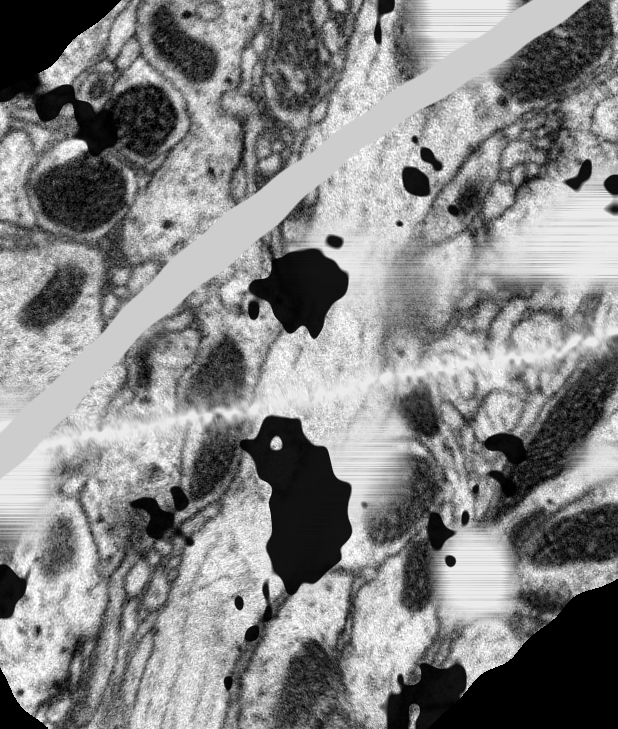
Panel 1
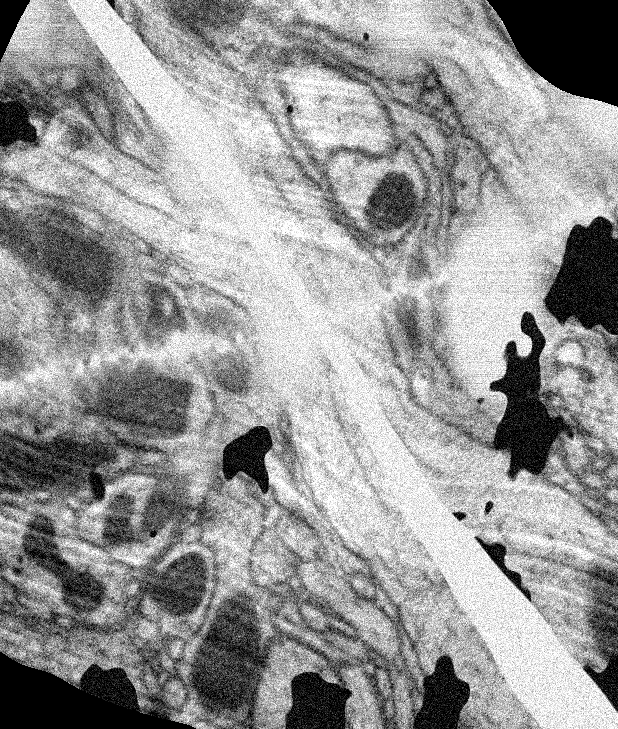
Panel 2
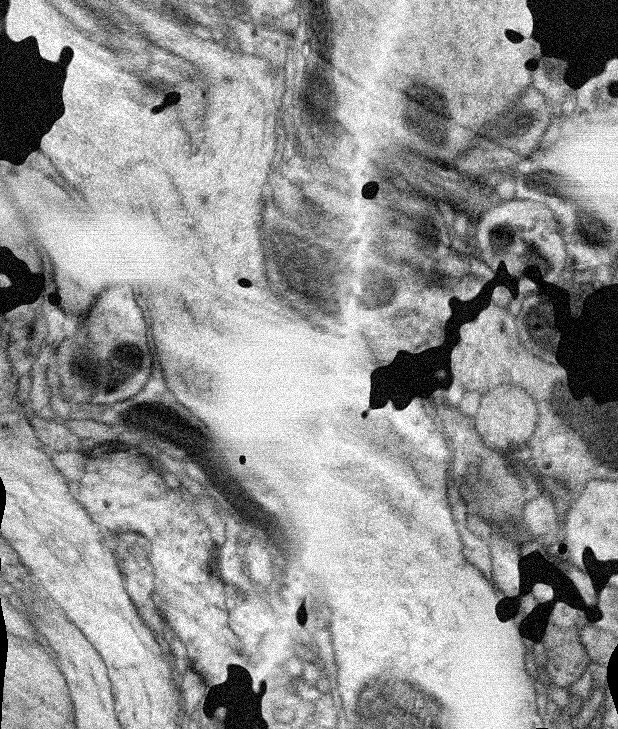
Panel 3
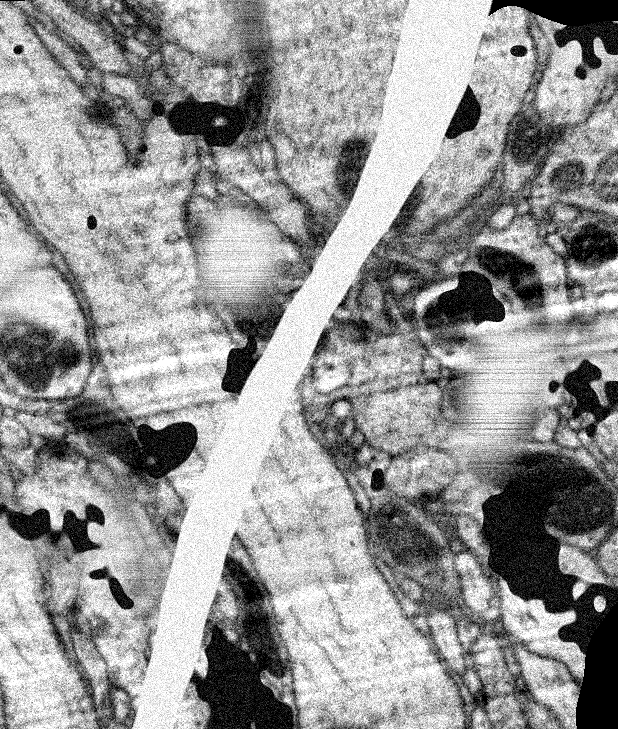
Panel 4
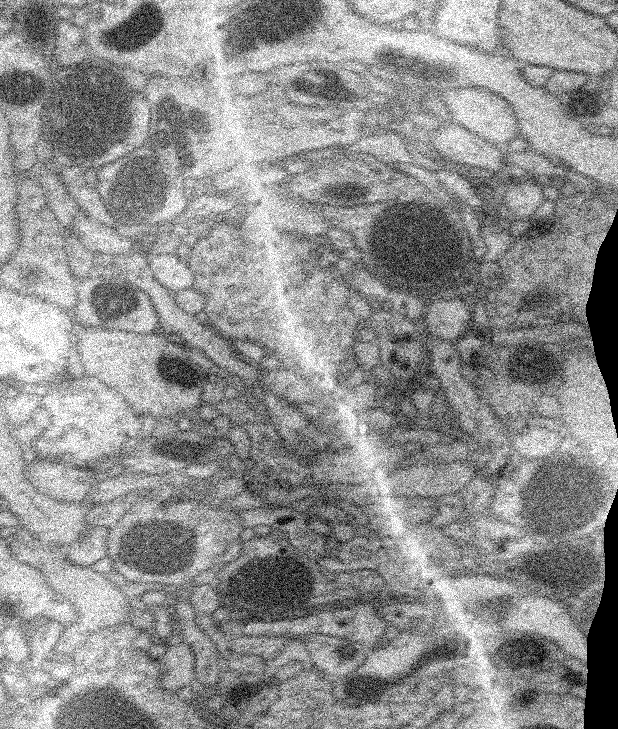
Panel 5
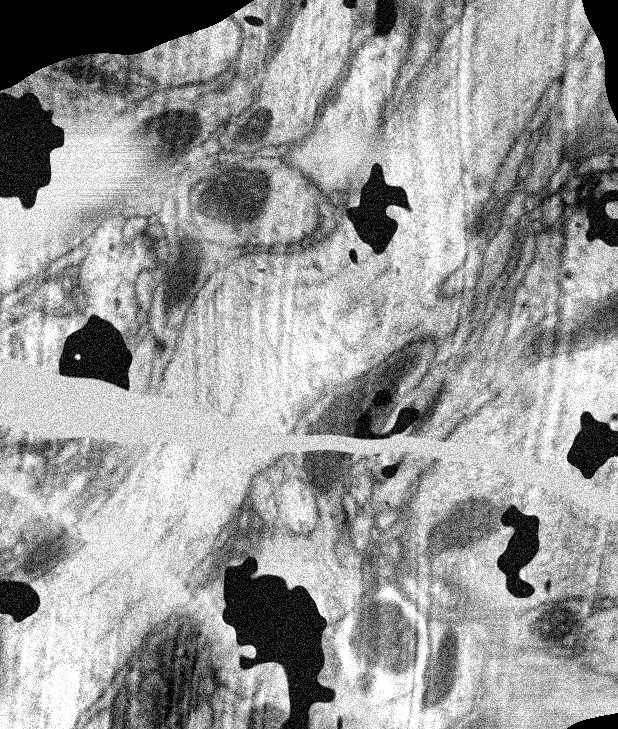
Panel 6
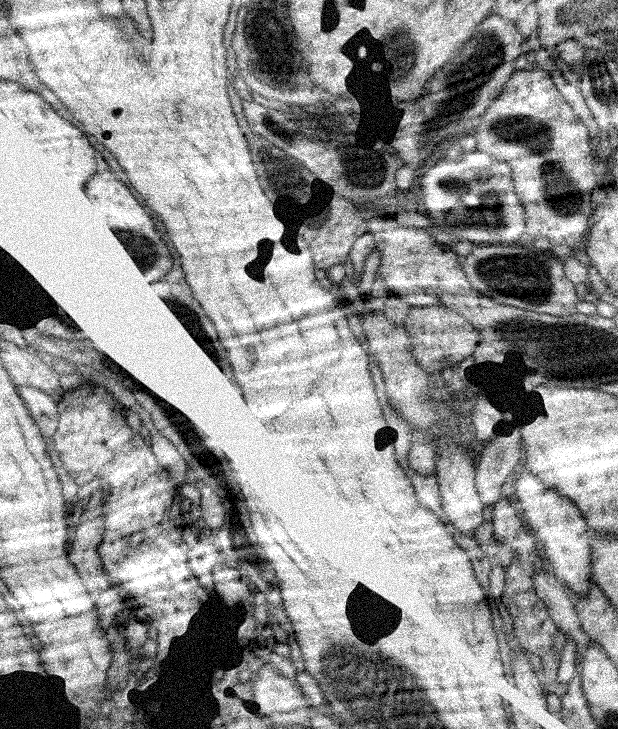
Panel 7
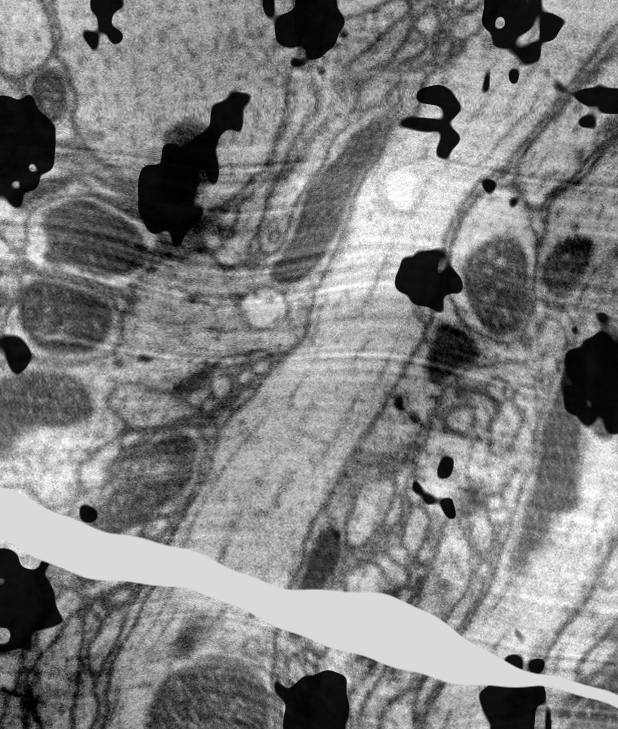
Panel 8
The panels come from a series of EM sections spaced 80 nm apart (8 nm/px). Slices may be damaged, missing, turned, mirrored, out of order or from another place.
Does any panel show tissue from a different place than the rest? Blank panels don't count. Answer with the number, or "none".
5

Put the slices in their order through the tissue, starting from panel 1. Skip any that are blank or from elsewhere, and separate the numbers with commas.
1, 8, 6, 4, 3, 7, 2

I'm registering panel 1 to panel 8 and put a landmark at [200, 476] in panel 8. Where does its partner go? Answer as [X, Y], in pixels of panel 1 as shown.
[322, 103]

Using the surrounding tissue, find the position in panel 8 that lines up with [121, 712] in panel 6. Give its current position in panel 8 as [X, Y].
[121, 589]

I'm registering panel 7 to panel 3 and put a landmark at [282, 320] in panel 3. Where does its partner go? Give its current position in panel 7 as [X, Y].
[269, 223]

